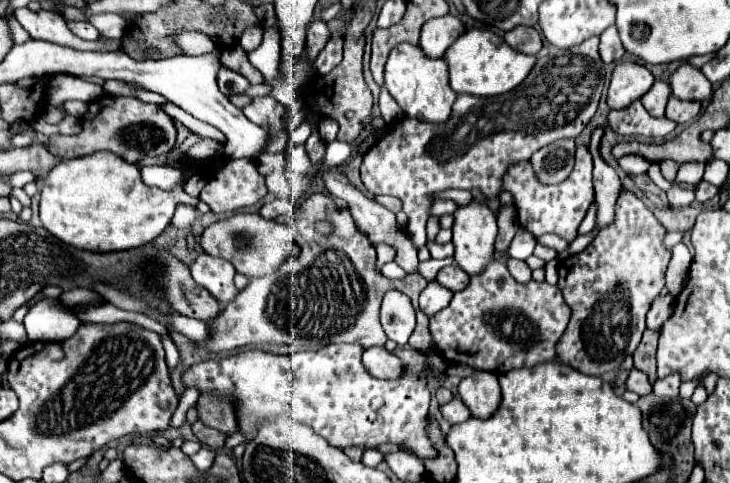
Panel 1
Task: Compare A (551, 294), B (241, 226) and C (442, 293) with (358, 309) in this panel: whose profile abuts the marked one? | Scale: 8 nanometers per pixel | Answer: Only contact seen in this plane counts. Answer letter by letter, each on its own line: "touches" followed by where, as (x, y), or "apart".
A: touches (430, 335)
B: touches (269, 273)
C: touches (418, 302)

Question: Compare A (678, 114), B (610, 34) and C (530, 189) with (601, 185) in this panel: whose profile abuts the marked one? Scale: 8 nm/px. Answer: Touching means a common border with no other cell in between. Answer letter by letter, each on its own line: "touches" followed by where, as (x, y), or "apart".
A: apart
B: apart
C: touches (592, 173)

